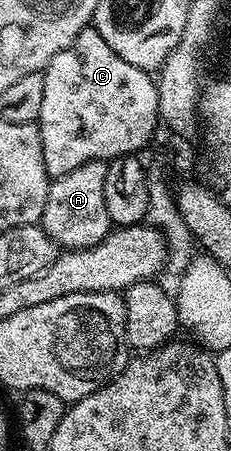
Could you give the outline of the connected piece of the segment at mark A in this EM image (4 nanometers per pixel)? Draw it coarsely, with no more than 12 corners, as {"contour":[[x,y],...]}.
{"contour":[[107,164],[50,184],[40,226],[65,249],[109,234]]}

